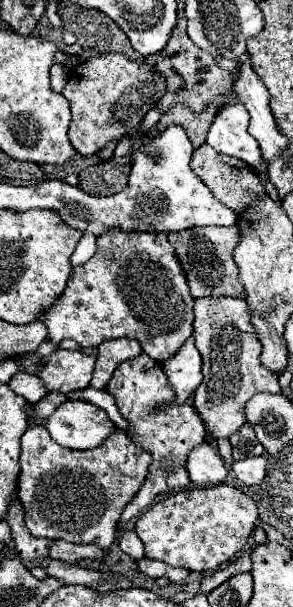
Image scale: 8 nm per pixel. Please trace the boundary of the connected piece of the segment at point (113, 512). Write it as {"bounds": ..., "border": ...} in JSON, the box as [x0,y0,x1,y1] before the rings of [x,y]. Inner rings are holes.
{"bounds":[18,425,152,549],"border":[[[32,425],[22,435],[22,453],[20,453],[20,475],[18,475],[18,497],[24,505],[26,527],[34,537],[42,539],[64,539],[70,543],[88,543],[100,549],[108,549],[116,539],[116,527],[120,515],[128,501],[138,493],[144,477],[148,475],[148,465],[152,455],[142,451],[138,445],[128,441],[128,435],[122,429],[114,429],[102,445],[88,451],[72,451],[58,445],[44,425]]]}

